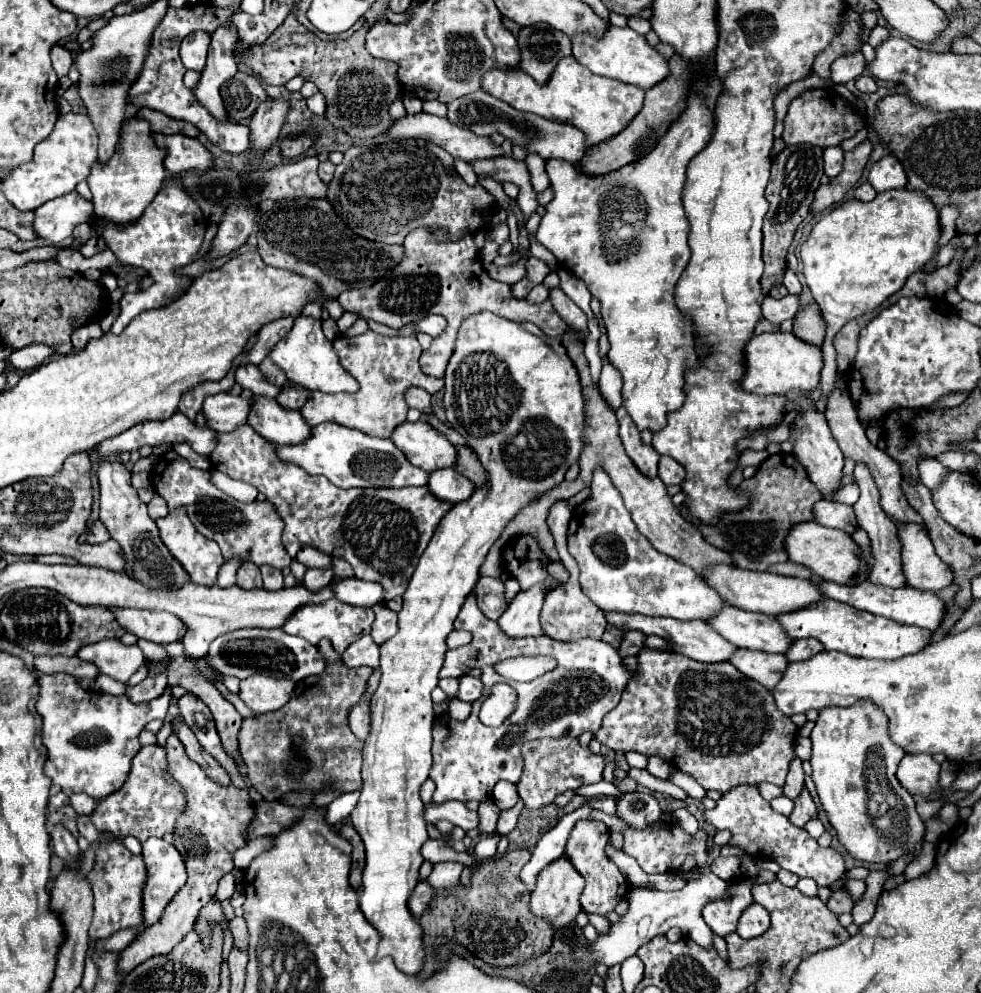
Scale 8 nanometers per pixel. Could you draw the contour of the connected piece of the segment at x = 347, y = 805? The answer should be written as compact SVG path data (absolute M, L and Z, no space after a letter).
M349 792L349 794L341 794L339 798L335 798L325 810L325 822L337 824L343 818L347 818L351 814L351 810L355 808L357 798L359 798L359 792Z

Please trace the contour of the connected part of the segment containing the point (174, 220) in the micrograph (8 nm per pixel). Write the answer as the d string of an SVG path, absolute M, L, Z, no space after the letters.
M169 182L155 196L155 200L147 206L147 210L143 212L143 216L139 218L139 222L135 226L129 226L125 230L117 230L113 226L113 222L107 222L103 238L109 246L109 250L115 254L115 258L121 264L145 268L154 280L146 290L127 293L121 298L121 302L119 302L121 312L109 330L111 334L119 334L141 312L161 308L161 306L165 306L167 298L173 298L177 292L181 294L183 290L189 288L193 278L191 276L177 276L177 270L195 260L195 256L203 244L205 230L207 230L207 224L205 224L205 216L203 216L201 208L189 196L185 196L185 190L181 186L177 186L177 182Z

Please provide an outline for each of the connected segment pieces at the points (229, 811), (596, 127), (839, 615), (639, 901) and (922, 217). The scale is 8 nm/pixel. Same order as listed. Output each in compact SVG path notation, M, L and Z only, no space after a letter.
M175 734L169 736L165 752L169 762L169 774L183 786L183 792L187 796L187 810L185 816L177 820L173 844L183 854L189 880L185 882L181 892L177 892L173 900L165 906L159 922L145 928L125 950L119 952L117 968L121 976L125 976L135 966L153 956L171 952L191 932L199 908L215 896L217 882L221 880L221 876L233 870L233 854L235 850L247 844L245 832L255 816L255 804L249 798L247 790L235 786L219 786L209 780L209 776L199 768L199 764L189 760L185 748L181 746L181 740Z
M573 56L561 58L555 72L545 84L535 82L521 68L491 68L483 76L481 90L511 104L517 110L533 112L555 122L569 122L581 128L589 140L589 146L597 146L601 140L619 134L641 110L645 94L645 90L639 86L591 74Z
M821 598L807 608L791 610L779 616L773 616L781 628L791 636L797 638L817 638L825 650L837 650L849 656L861 656L861 658L883 658L883 660L895 660L907 654L919 652L923 646L927 646L927 640L931 638L931 632L917 626L901 626L899 622L893 622L883 616L875 616L869 612L861 612L851 608L849 604L841 604L831 598Z
M713 872L697 874L693 880L689 880L677 892L655 892L655 890L653 892L641 892L641 890L629 892L627 894L629 912L625 916L621 916L621 920L611 926L611 932L609 934L599 934L599 940L595 944L587 944L589 954L581 954L581 950L575 952L577 960L581 962L581 970L587 970L589 964L595 964L595 962L603 962L607 966L621 964L625 958L633 956L643 942L651 940L657 934L665 934L669 928L675 928L675 926L681 928L681 932L687 938L695 940L699 946L711 948L713 946L713 932L703 922L701 910L707 902L725 900L729 896L731 896L731 882L721 880Z
M885 190L875 196L871 202L859 202L849 200L831 210L831 214L823 216L811 230L809 238L801 246L801 258L803 258L803 272L807 278L807 284L811 288L813 298L817 300L823 320L827 324L825 340L821 346L823 352L824 366L821 371L821 396L816 402L817 409L825 412L827 398L833 390L837 380L837 352L833 345L835 332L851 320L861 314L867 314L875 310L881 302L885 302L891 294L903 288L905 280L923 268L925 260L933 258L939 252L939 238L941 238L941 222L939 222L939 208L933 204L933 200L921 192L921 190Z

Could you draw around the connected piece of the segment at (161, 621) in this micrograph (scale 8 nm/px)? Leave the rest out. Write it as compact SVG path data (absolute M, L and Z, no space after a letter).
M107 608L121 628L129 630L137 638L151 640L157 644L181 640L185 634L185 624L169 612L137 610L137 608Z

